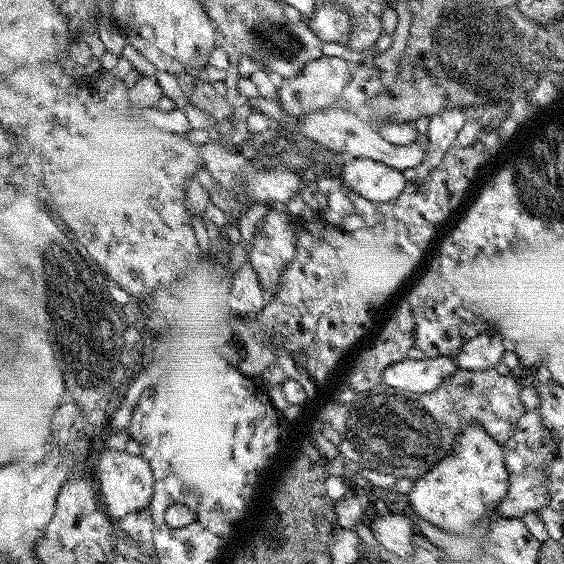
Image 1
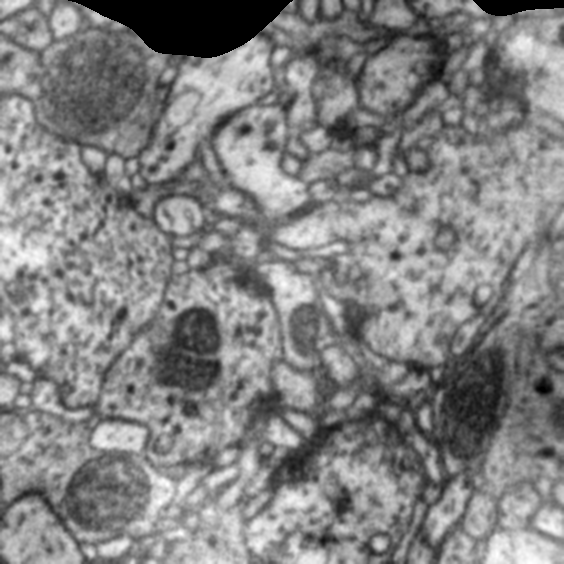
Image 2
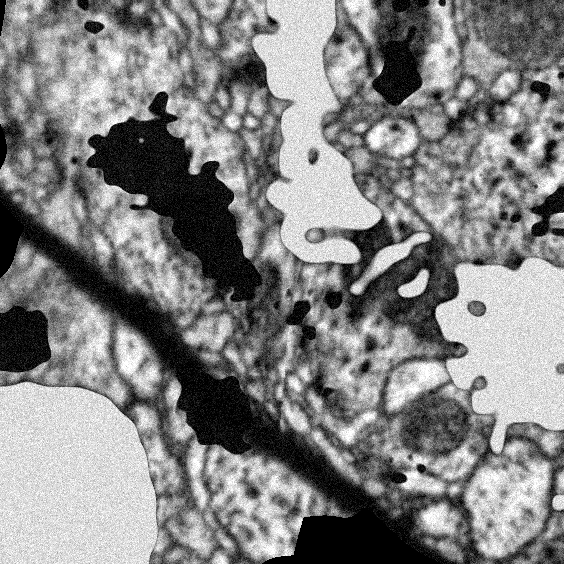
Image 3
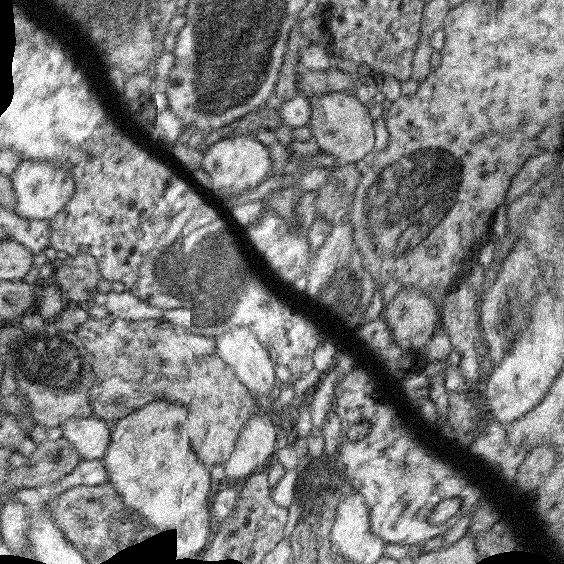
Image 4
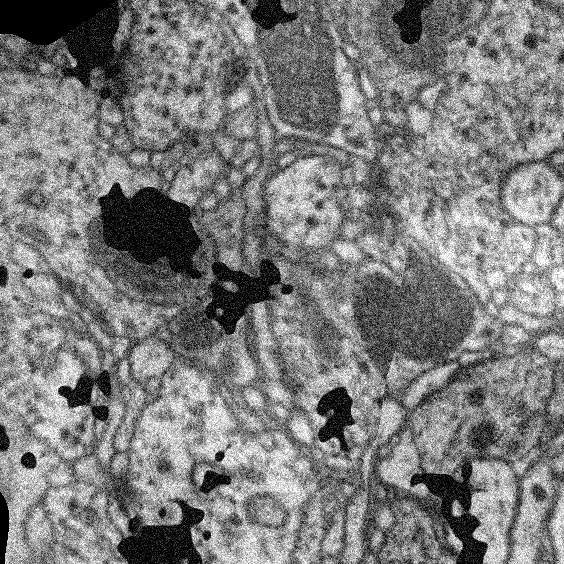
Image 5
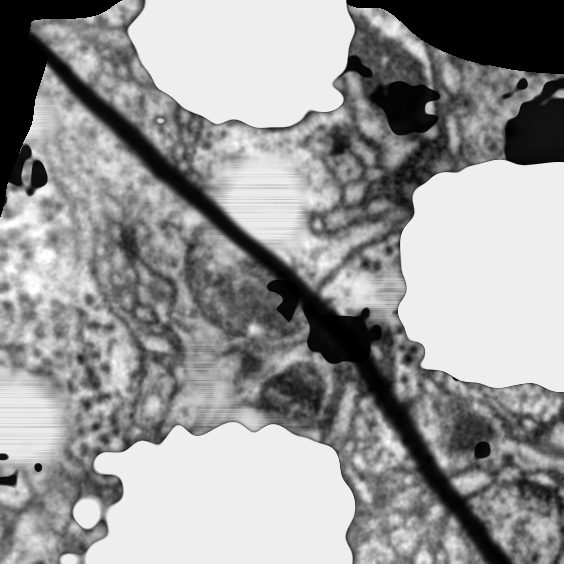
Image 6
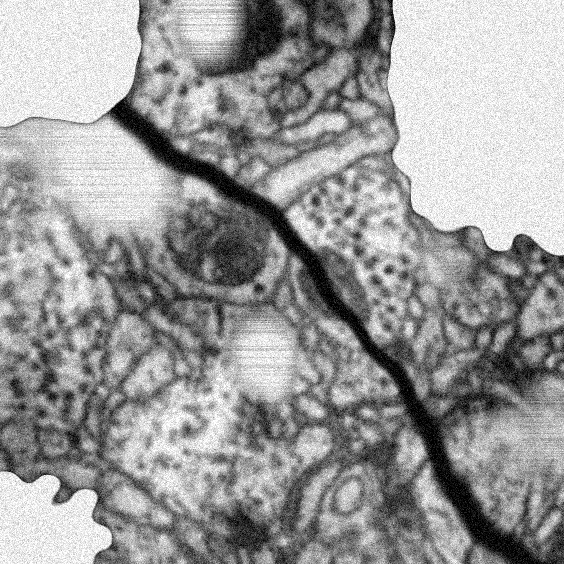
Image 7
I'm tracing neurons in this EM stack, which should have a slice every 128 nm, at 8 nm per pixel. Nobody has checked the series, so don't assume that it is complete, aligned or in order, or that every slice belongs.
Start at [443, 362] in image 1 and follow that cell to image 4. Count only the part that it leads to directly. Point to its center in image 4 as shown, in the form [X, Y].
[246, 358]

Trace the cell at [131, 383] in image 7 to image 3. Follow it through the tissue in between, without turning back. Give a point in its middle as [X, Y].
[214, 333]

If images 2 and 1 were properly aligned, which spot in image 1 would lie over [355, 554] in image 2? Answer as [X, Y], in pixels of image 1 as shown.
[212, 502]

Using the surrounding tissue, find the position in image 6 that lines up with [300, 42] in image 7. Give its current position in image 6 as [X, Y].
[361, 109]

